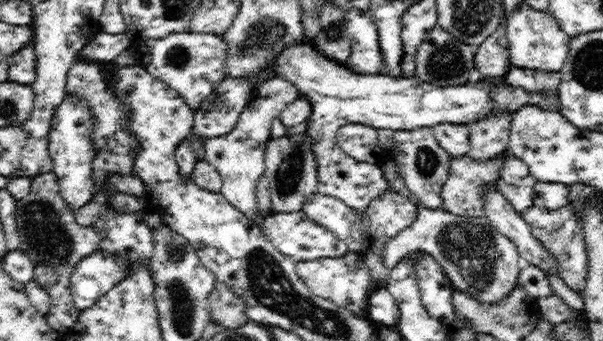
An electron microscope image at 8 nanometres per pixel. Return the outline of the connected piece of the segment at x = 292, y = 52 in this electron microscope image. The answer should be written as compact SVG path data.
M311 42L287 47L281 51L275 73L269 77L282 77L290 81L297 89L301 98L309 100L312 110L304 133L313 138L315 154L319 160L318 192L335 197L345 205L356 210L364 210L377 196L388 191L389 180L378 164L369 164L355 160L349 153L340 148L337 141L339 128L349 123L360 123L377 129L412 130L417 128L432 128L439 124L471 124L477 121L491 119L493 115L515 115L525 105L545 109L545 111L561 111L560 94L558 90L525 90L523 86L512 85L511 82L470 82L453 87L437 87L421 81L418 77L391 77L385 74L359 74L348 70L344 64L325 57Z

